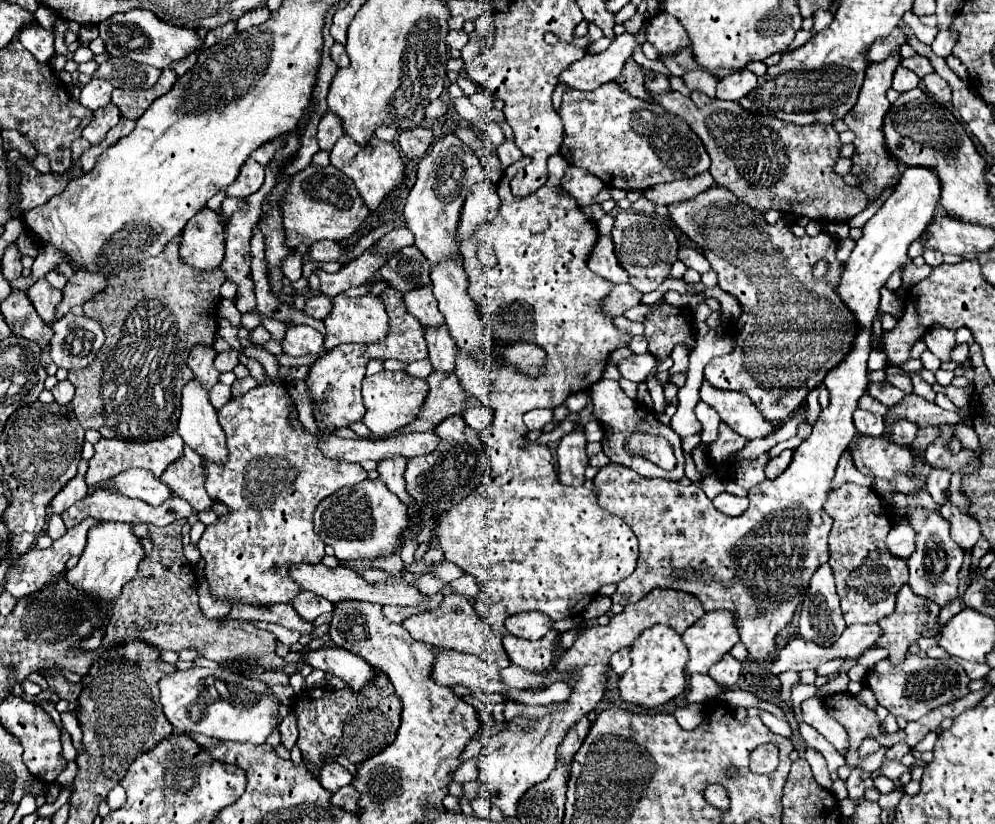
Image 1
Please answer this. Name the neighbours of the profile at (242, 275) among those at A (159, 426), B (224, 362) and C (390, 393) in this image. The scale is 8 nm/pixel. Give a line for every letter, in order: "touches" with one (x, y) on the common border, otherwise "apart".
A: touches (223, 273)
B: apart
C: apart

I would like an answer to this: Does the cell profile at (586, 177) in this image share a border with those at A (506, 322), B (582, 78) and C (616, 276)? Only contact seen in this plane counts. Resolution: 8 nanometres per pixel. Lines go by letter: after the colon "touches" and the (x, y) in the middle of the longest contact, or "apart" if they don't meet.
A: touches (567, 189)
B: apart
C: apart

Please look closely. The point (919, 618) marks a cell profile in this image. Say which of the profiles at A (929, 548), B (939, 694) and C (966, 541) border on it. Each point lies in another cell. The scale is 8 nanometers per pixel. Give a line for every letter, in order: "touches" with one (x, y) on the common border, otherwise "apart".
A: touches (923, 596)
B: touches (897, 665)
C: apart

